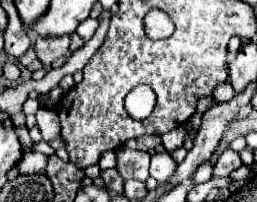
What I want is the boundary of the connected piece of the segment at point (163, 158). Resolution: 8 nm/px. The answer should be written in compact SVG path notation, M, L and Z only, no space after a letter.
M156 152L152 156L152 164L150 164L150 176L156 178L160 184L170 180L174 176L178 168L178 162L170 156L170 152Z

